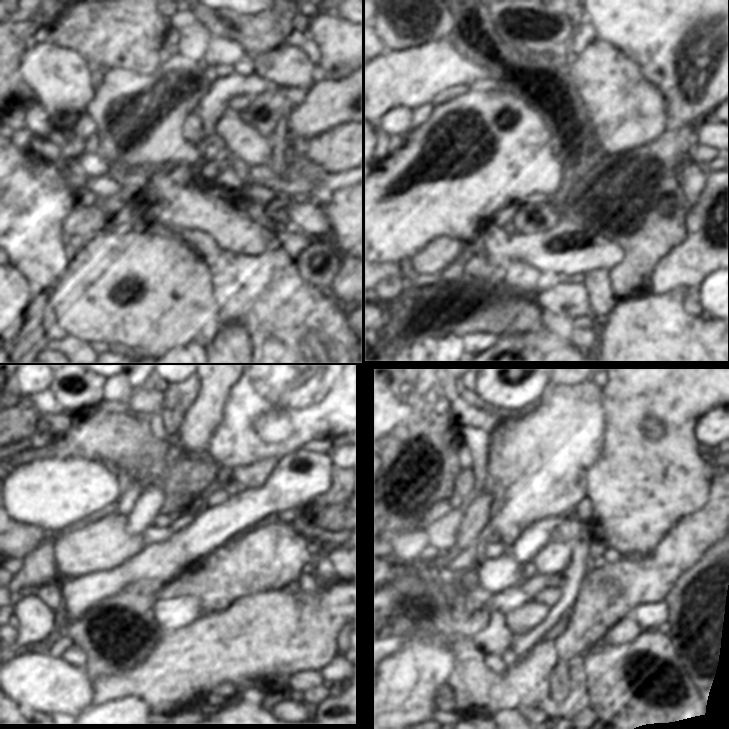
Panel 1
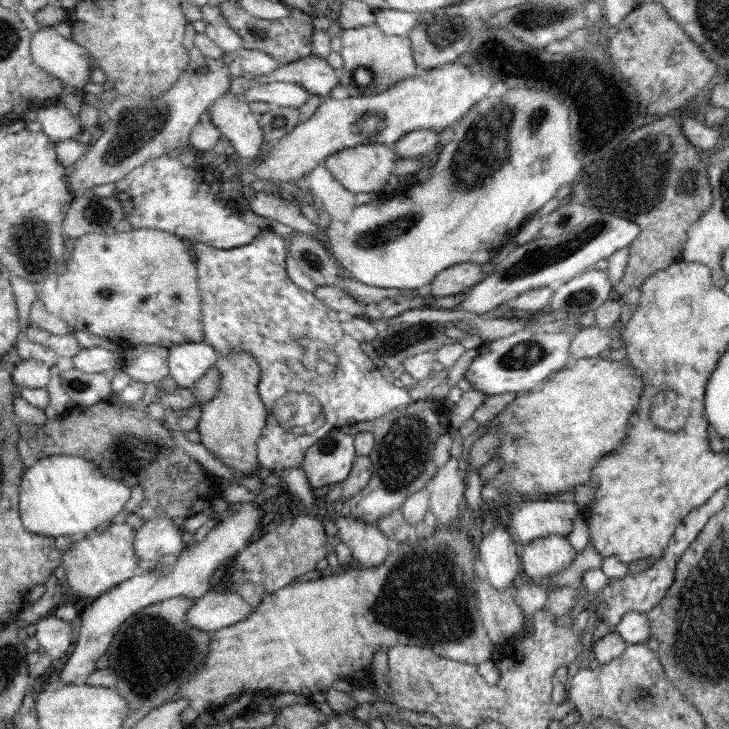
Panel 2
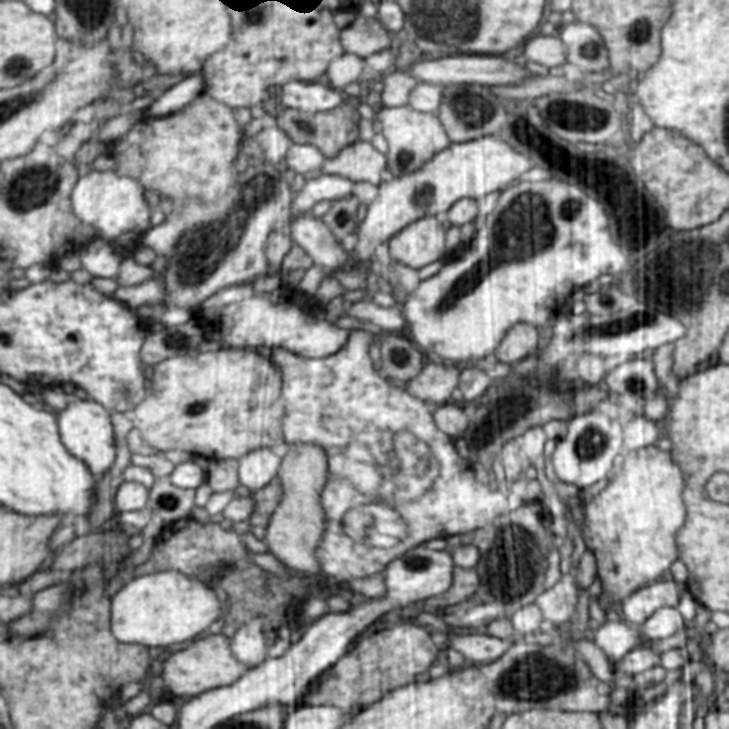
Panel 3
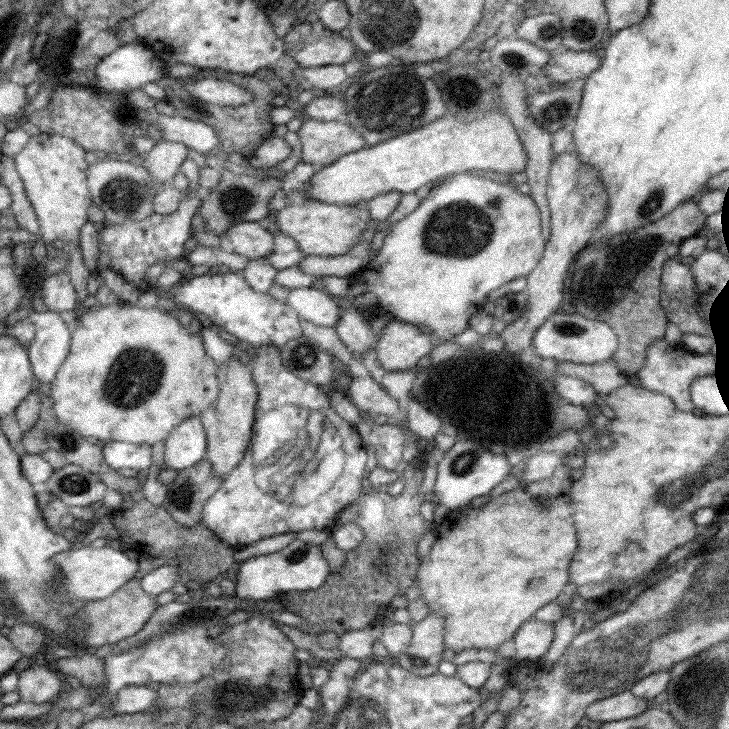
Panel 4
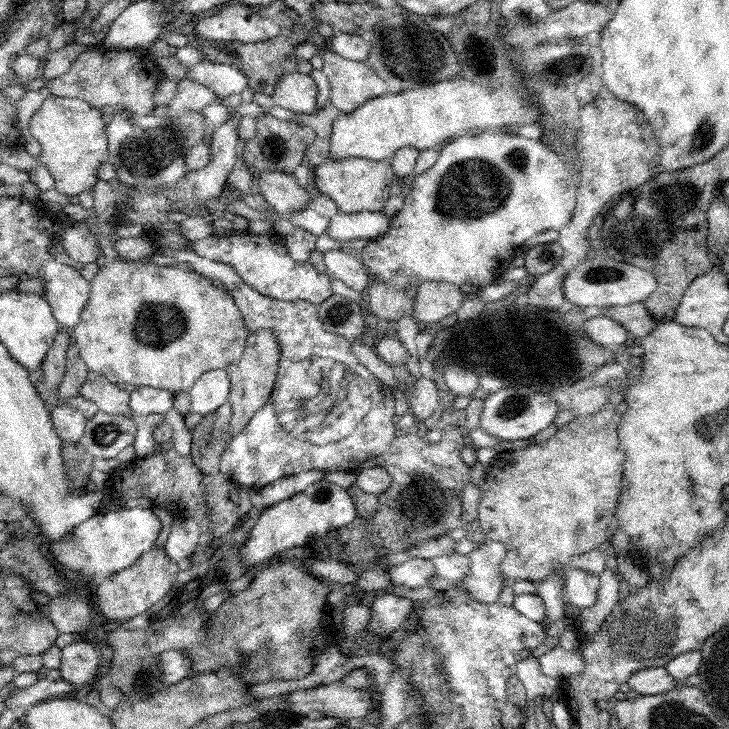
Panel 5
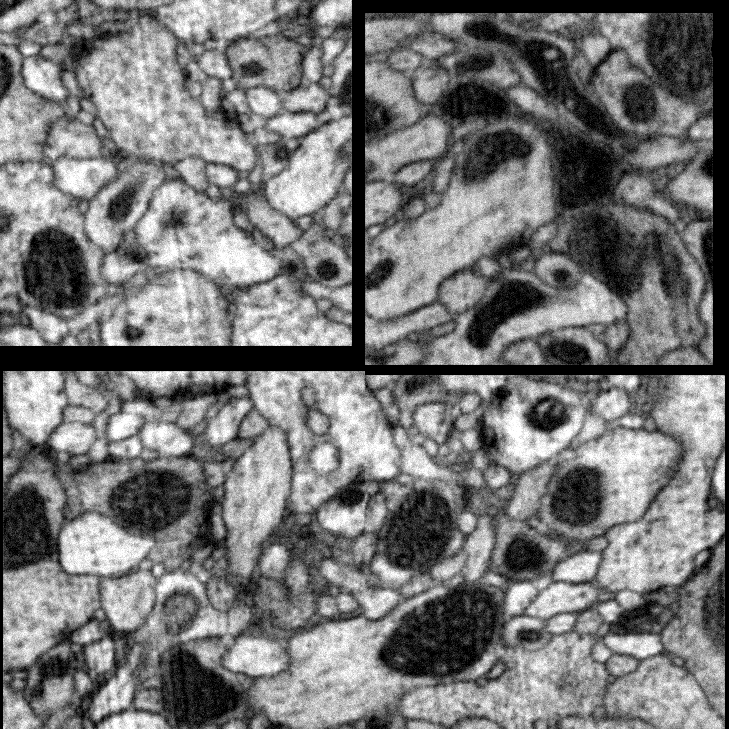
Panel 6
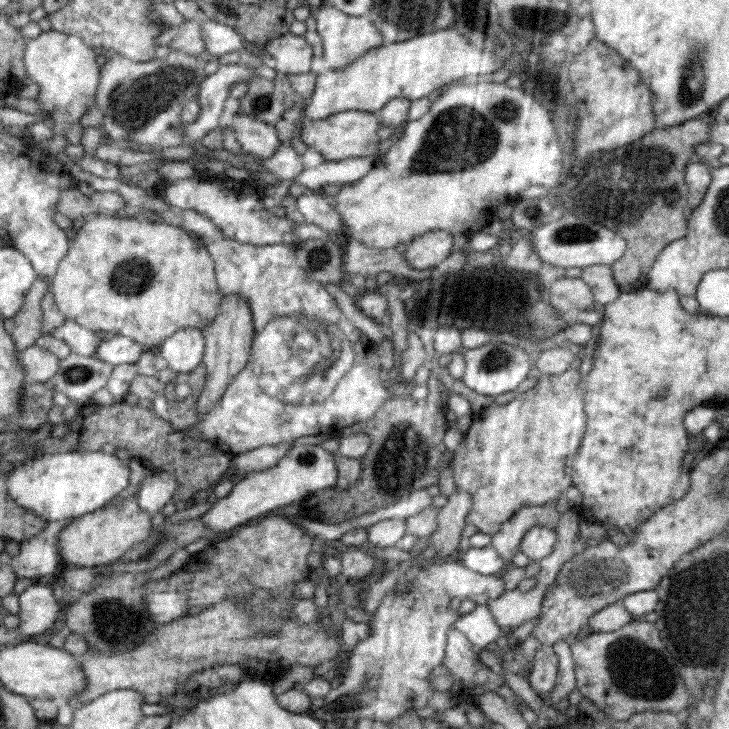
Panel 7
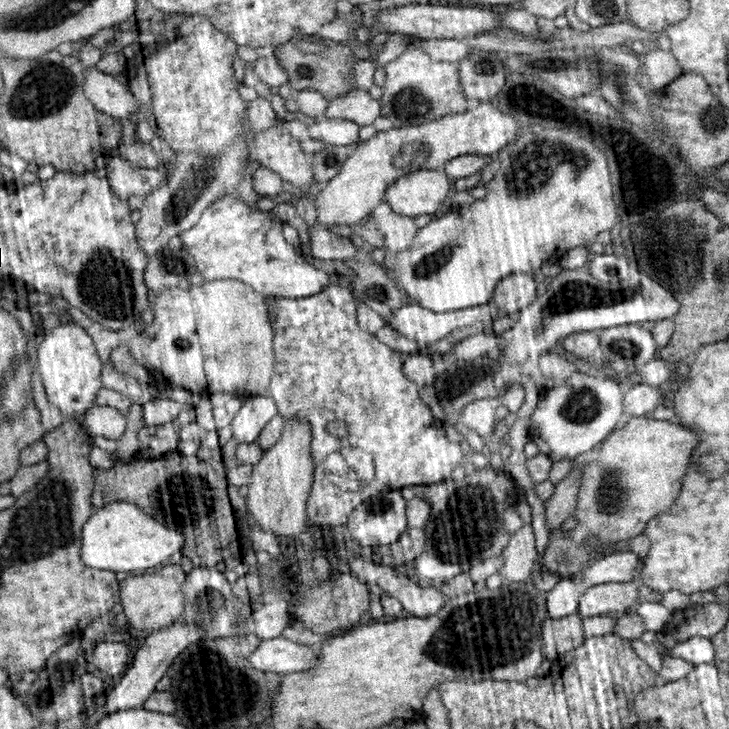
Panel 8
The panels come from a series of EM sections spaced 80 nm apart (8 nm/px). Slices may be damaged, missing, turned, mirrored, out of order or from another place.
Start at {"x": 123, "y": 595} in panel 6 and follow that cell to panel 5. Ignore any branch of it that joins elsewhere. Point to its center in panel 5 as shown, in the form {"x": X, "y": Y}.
{"x": 127, "y": 594}

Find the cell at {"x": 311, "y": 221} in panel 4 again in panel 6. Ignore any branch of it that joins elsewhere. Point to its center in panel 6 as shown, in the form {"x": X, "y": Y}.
{"x": 373, "y": 204}

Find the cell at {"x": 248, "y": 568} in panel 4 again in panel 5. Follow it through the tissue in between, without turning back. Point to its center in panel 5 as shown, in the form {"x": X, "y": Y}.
{"x": 321, "y": 508}

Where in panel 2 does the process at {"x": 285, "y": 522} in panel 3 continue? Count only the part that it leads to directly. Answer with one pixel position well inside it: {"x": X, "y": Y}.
{"x": 232, "y": 425}

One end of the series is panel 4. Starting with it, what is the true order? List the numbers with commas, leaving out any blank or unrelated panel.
4, 5, 7, 1, 3, 2, 8, 6

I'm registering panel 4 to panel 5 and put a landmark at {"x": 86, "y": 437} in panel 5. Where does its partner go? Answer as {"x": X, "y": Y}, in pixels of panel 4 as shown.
{"x": 53, "y": 484}

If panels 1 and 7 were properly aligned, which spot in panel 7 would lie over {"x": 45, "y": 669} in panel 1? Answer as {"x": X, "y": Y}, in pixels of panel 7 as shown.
{"x": 48, "y": 659}

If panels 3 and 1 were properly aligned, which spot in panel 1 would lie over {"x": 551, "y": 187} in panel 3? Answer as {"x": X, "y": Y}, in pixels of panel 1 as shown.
{"x": 492, "y": 98}

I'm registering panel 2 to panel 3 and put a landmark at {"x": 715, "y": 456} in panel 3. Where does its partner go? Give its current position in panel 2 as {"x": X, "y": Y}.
{"x": 665, "y": 370}

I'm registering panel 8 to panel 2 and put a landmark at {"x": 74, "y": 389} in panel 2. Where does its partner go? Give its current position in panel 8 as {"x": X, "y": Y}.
{"x": 146, "y": 439}

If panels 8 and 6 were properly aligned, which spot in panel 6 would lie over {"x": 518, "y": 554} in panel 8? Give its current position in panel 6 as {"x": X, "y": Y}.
{"x": 472, "y": 558}

